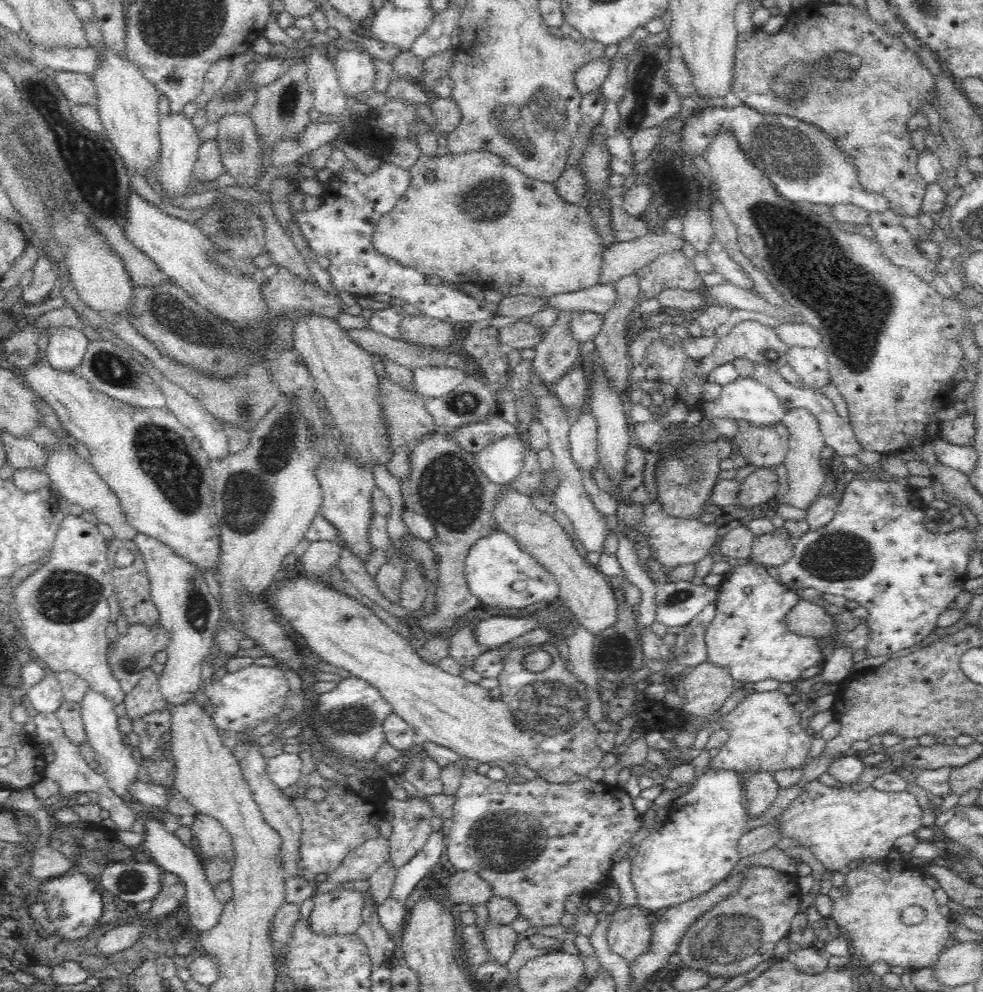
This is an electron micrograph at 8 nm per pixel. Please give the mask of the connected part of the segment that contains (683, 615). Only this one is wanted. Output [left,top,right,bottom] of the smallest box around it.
[655,581,722,628]

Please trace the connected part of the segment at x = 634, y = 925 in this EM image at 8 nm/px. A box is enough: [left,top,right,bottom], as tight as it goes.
[606,906,651,966]

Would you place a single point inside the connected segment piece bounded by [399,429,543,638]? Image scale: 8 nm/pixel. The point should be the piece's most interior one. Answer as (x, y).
(446, 485)

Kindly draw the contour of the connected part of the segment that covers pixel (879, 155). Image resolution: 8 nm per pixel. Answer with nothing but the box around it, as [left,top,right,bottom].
[731,2,935,218]

